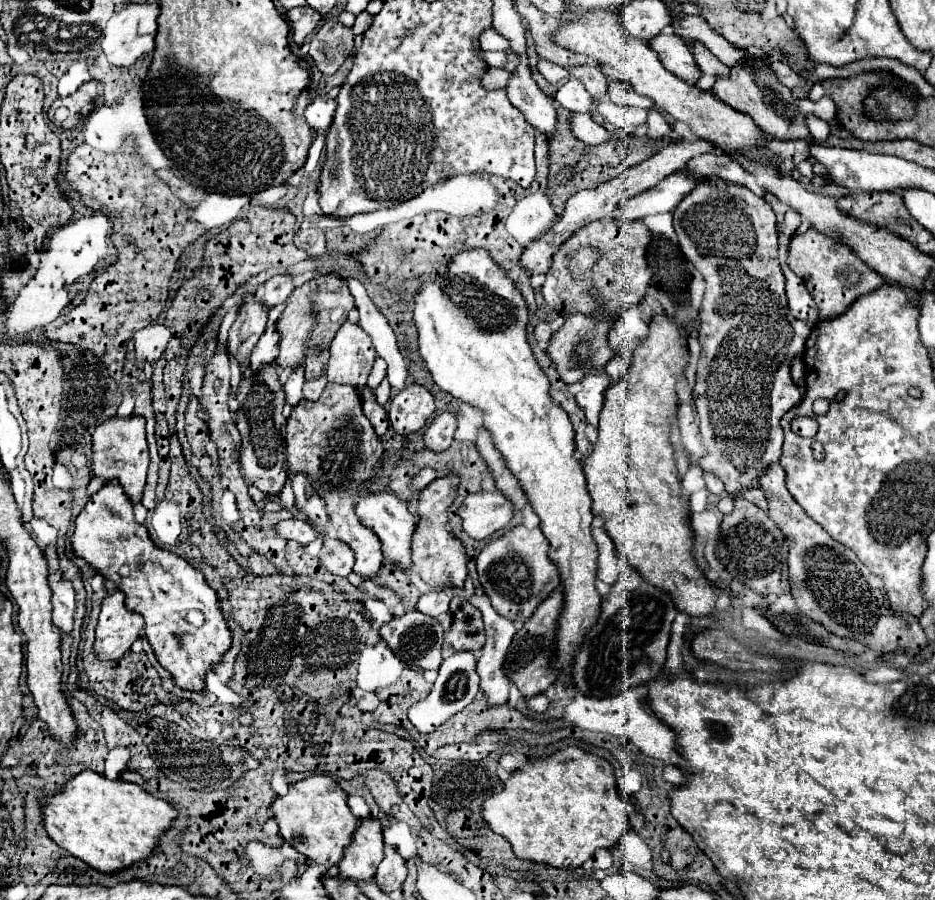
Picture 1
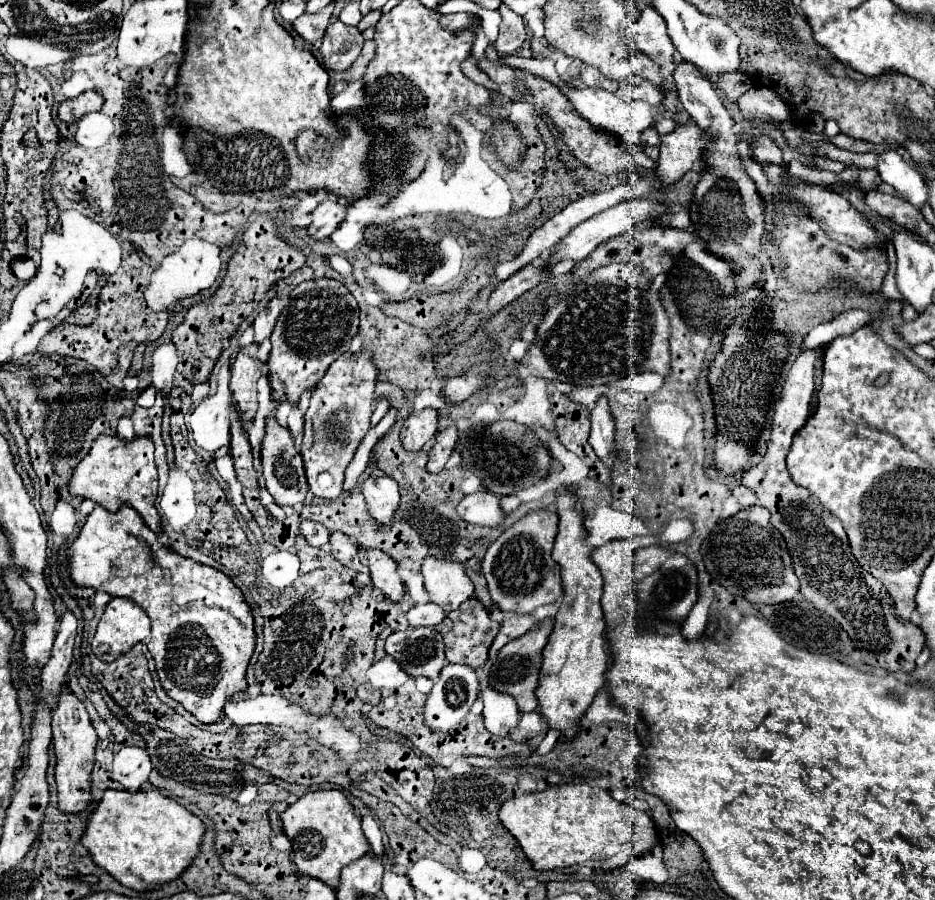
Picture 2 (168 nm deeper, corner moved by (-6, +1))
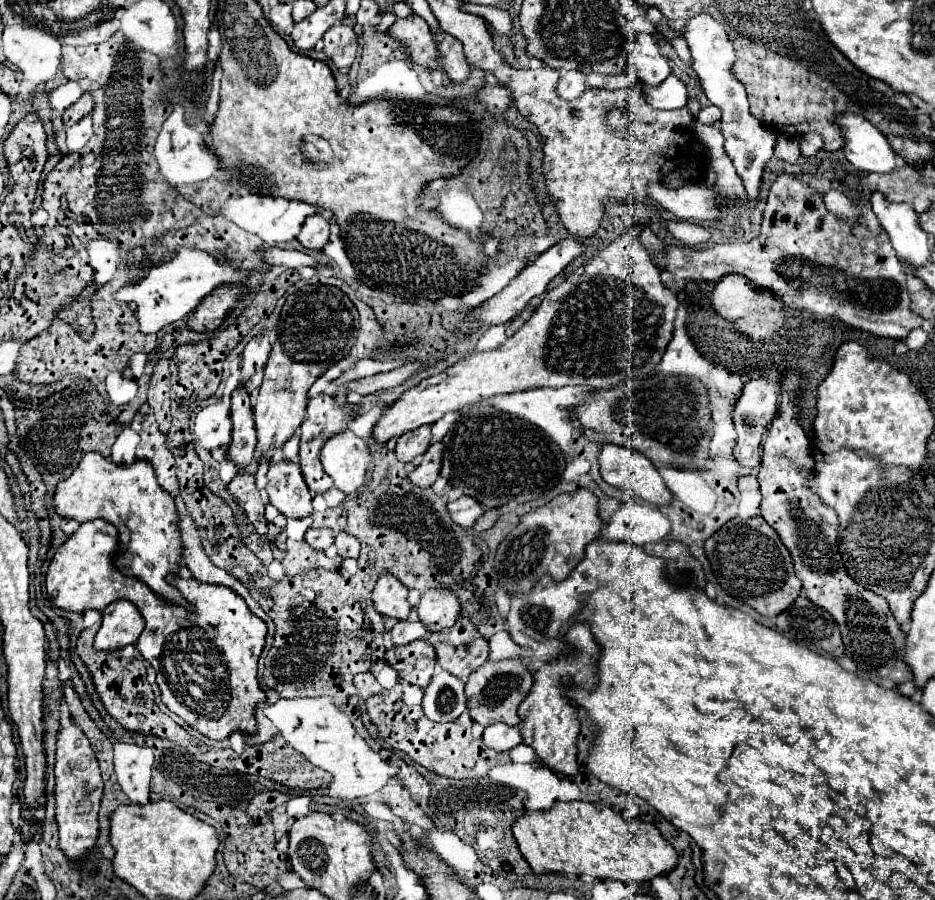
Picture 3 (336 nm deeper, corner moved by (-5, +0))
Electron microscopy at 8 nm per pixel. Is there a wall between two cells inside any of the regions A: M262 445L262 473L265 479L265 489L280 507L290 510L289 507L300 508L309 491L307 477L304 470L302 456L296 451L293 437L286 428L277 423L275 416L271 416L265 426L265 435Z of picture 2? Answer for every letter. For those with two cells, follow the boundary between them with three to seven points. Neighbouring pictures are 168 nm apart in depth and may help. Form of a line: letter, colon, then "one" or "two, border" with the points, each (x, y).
A: one

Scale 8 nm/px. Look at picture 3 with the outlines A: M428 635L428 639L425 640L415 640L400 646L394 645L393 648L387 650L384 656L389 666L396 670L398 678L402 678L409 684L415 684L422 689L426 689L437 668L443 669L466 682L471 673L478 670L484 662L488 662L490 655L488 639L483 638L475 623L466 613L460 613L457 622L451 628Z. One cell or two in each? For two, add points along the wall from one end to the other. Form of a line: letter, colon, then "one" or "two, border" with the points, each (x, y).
A: two, border (428, 639), (434, 647), (436, 665), (438, 667)

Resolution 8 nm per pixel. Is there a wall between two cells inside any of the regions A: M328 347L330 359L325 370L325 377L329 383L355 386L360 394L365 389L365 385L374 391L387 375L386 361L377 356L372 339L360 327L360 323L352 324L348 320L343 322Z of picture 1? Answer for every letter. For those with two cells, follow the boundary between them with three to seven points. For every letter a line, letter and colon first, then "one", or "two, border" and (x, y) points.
A: two, border (377, 356), (373, 360), (366, 376), (367, 384)

